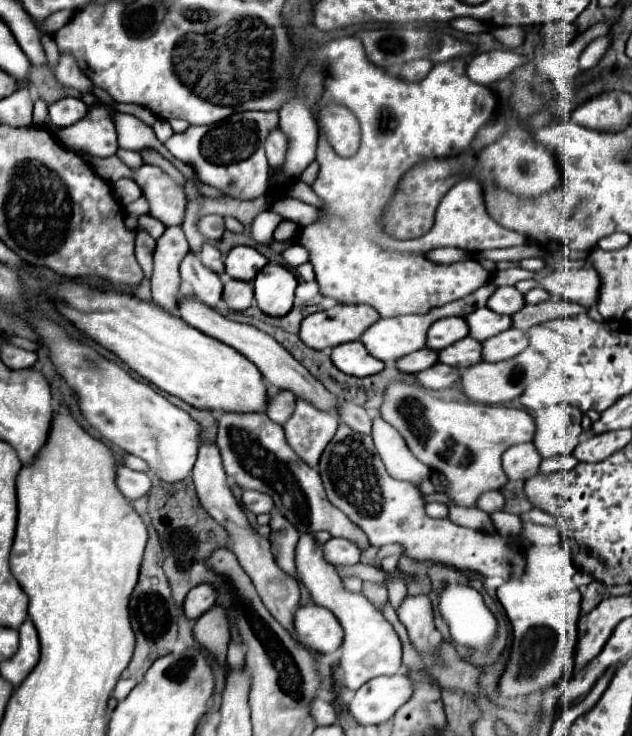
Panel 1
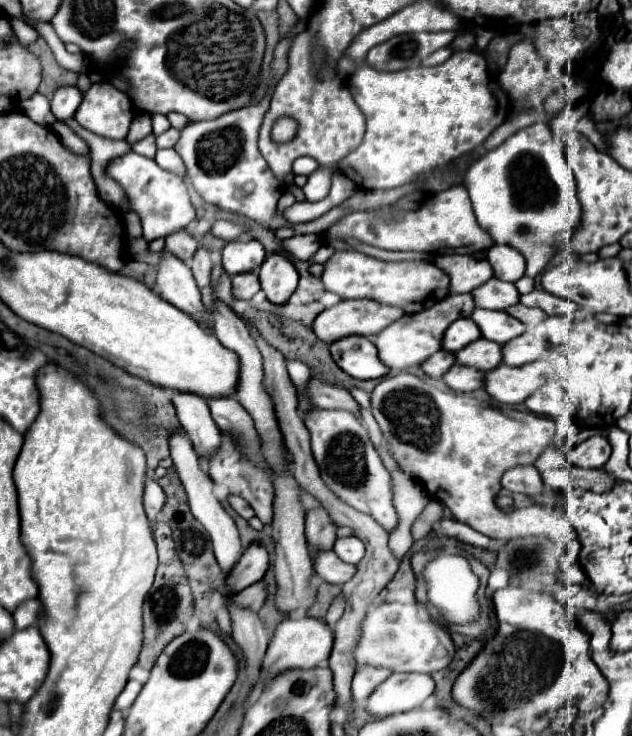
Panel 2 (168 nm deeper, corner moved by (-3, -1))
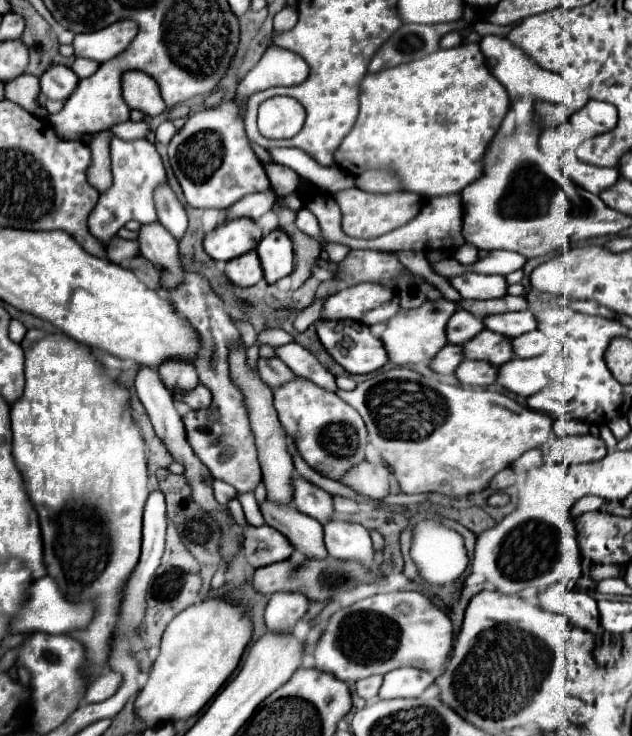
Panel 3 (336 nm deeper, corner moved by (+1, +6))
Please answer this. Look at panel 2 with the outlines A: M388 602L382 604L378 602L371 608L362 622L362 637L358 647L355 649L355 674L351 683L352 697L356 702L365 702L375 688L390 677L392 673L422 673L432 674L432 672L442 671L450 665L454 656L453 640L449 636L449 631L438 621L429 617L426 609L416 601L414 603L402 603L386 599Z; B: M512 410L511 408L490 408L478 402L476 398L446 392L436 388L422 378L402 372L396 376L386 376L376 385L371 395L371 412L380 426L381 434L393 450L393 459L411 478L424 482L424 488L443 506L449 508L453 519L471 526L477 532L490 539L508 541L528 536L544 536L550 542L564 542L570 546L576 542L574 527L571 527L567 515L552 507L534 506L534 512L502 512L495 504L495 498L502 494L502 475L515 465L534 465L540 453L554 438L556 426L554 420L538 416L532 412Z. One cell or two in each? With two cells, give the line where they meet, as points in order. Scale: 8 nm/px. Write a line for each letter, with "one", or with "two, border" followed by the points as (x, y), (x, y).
A: two, border (357, 667), (367, 663), (369, 665), (387, 667), (392, 672)
B: one

